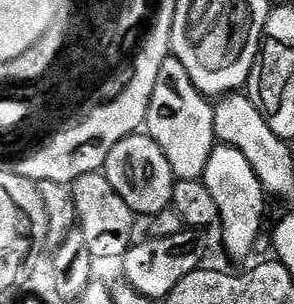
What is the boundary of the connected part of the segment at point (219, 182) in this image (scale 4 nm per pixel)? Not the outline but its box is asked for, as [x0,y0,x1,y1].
[201,143,268,260]

